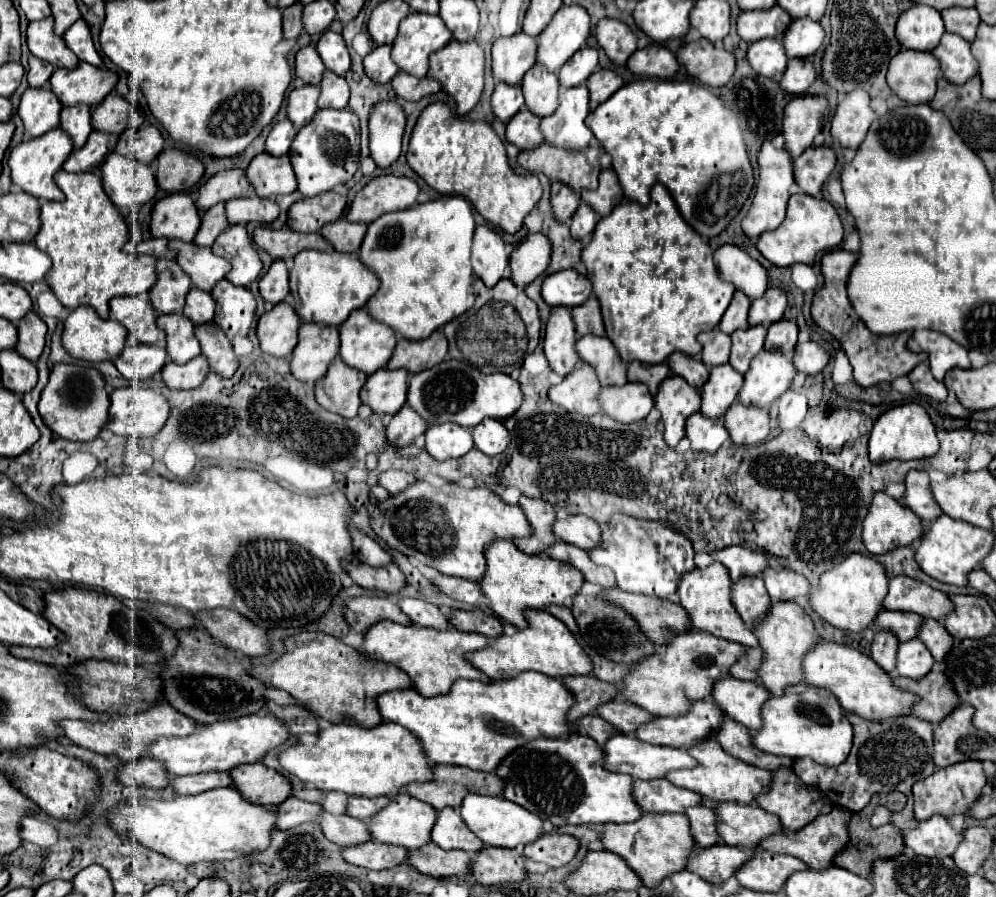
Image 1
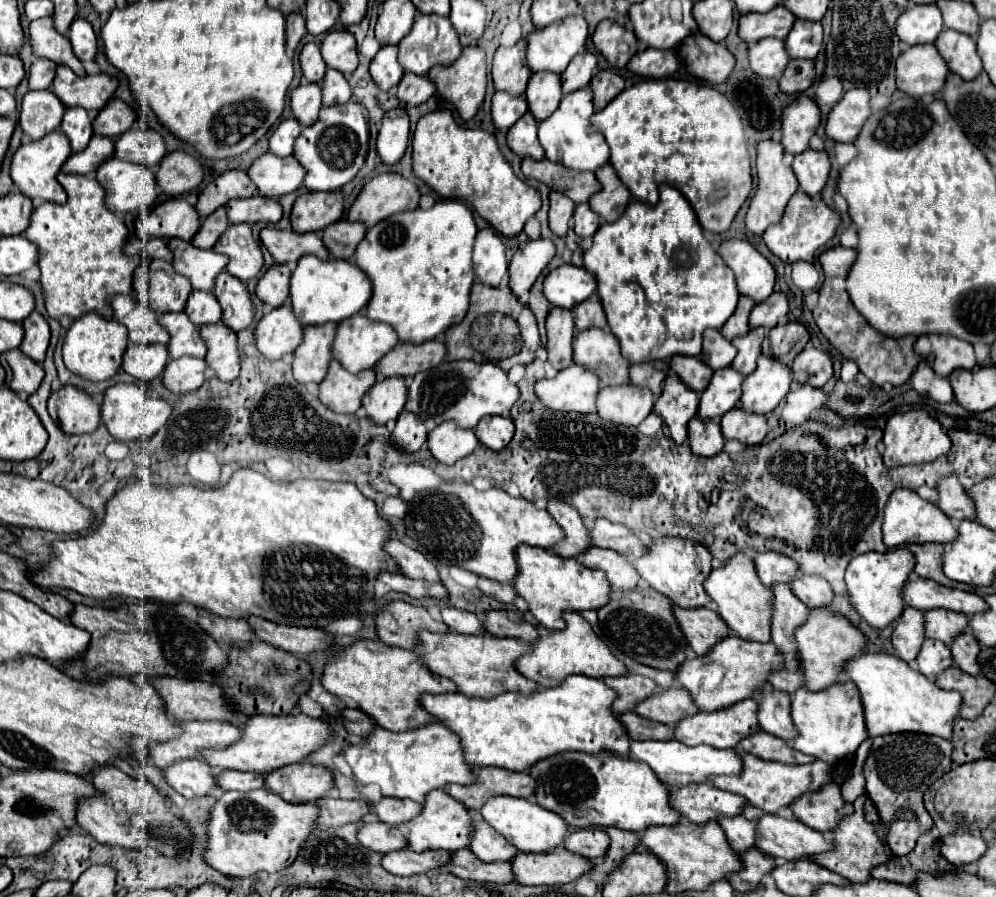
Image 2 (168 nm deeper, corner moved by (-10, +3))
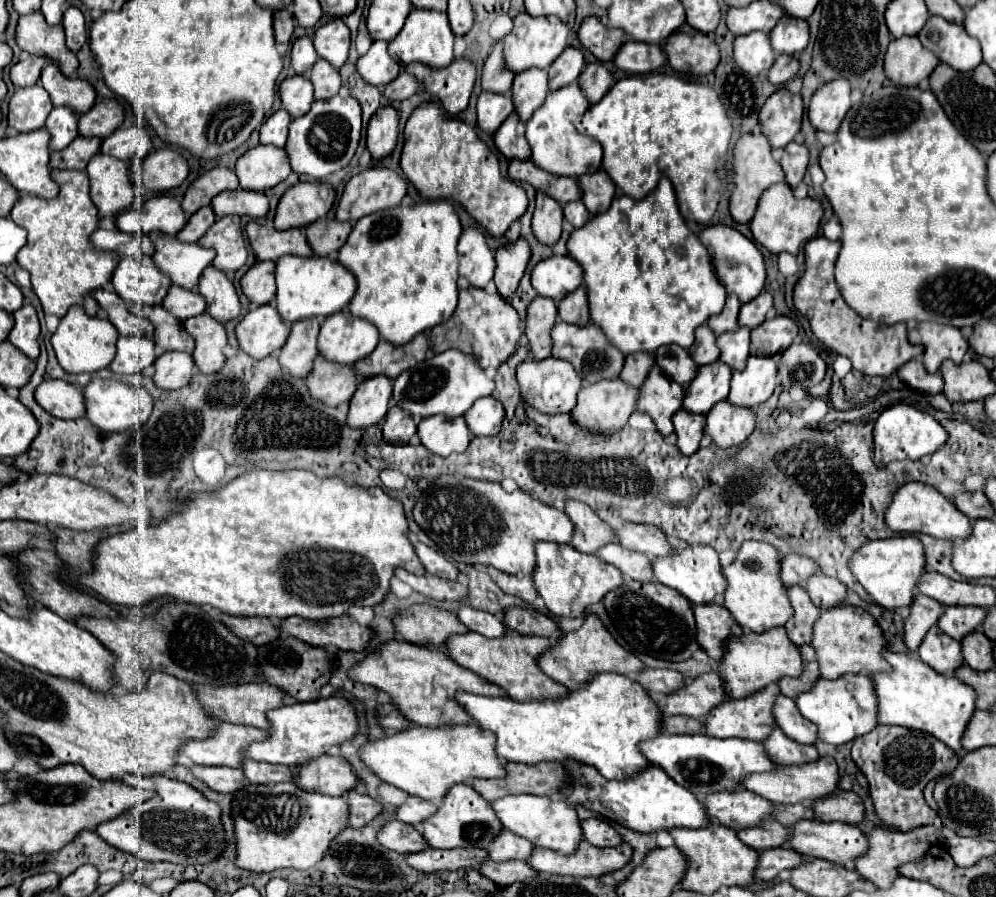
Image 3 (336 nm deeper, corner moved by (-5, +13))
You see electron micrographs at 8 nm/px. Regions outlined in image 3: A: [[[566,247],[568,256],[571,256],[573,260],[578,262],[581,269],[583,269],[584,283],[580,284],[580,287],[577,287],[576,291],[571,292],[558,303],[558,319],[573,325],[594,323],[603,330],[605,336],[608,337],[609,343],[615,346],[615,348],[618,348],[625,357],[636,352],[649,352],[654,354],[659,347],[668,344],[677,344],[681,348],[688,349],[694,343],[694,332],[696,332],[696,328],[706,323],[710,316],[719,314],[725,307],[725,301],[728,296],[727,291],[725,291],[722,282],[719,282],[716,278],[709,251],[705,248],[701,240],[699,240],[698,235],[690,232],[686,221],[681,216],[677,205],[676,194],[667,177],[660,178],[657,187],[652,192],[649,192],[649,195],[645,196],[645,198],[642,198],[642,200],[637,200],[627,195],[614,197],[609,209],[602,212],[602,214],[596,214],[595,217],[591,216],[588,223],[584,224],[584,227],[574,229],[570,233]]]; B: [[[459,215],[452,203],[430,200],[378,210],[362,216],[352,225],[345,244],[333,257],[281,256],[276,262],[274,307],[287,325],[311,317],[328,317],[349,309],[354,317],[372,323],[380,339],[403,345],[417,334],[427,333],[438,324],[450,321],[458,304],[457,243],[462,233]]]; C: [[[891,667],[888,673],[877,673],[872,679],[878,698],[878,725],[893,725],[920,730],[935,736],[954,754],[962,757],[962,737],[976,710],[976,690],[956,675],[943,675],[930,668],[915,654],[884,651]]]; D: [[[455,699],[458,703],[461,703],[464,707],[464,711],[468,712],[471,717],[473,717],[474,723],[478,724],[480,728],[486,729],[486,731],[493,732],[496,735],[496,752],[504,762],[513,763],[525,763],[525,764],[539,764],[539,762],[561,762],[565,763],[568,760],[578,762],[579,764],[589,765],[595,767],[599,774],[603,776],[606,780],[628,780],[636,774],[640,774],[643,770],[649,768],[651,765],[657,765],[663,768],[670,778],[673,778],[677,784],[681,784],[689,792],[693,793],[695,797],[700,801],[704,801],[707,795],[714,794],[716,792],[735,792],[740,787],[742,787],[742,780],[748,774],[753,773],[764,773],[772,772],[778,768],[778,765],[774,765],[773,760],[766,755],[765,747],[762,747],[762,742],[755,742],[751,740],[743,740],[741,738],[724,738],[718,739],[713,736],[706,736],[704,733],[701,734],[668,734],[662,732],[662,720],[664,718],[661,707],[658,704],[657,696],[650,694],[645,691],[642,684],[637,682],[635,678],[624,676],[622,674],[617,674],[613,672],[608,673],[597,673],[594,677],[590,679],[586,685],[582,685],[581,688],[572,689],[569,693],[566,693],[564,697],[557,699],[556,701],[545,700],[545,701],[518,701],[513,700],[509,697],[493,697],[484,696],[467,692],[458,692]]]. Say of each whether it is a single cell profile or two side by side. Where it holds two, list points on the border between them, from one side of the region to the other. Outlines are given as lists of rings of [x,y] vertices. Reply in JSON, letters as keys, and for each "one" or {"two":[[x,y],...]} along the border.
{"A":{"two":[[584,283],[587,293],[588,315],[592,322]]},"B":{"two":[[334,259],[350,271],[356,280],[356,290],[347,307]]},"C":"one","D":{"two":[[662,733],[647,739],[639,746],[642,754],[651,764]]}}

